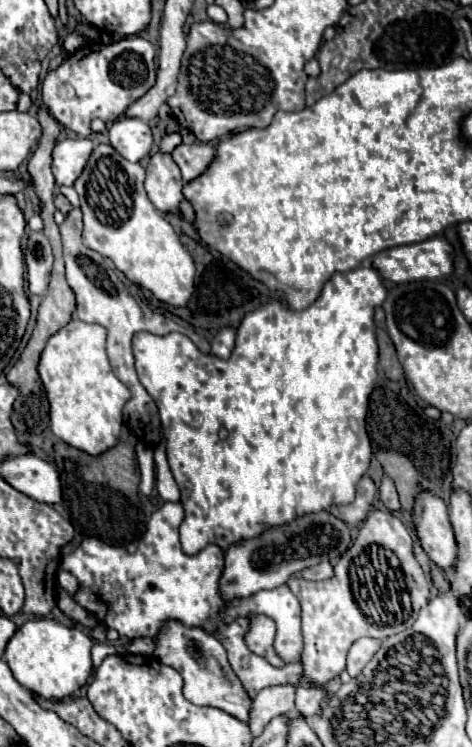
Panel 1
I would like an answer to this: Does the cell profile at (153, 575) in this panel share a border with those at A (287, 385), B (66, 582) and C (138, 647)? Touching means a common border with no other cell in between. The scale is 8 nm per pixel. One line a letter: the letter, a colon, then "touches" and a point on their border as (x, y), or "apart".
A: touches (180, 541)
B: touches (74, 576)
C: touches (142, 637)

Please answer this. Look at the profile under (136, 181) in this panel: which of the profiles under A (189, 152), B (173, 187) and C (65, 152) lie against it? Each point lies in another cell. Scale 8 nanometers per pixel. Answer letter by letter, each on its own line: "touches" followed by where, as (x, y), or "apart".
A: apart
B: touches (147, 194)
C: touches (85, 164)

